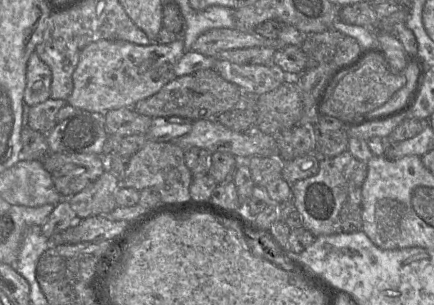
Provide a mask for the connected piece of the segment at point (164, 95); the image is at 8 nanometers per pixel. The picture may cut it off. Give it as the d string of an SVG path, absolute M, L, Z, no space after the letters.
M204 69L175 77L154 95L138 101L133 109L151 118L177 116L192 121L215 119L219 114L235 108L240 95L241 89L237 85L225 80L214 69Z

